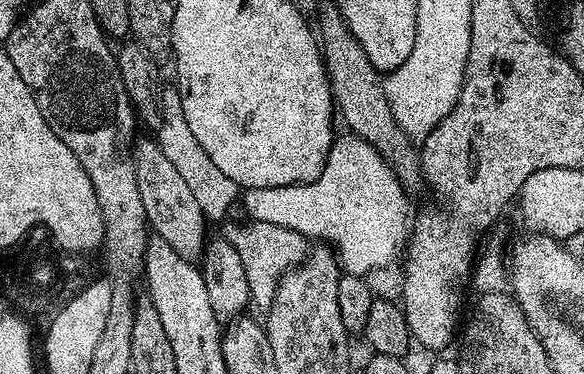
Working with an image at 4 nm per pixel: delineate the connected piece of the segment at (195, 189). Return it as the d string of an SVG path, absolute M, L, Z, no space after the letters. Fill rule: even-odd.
M170 84L162 90L162 123L156 132L156 141L164 156L168 156L169 162L176 167L176 172L180 172L182 179L188 183L188 189L192 196L196 196L196 204L200 204L206 219L222 218L236 206L240 198L240 187L228 180L228 176L224 176L216 164L212 164L208 152L204 152L196 136L192 136L192 128L188 128L177 85Z

